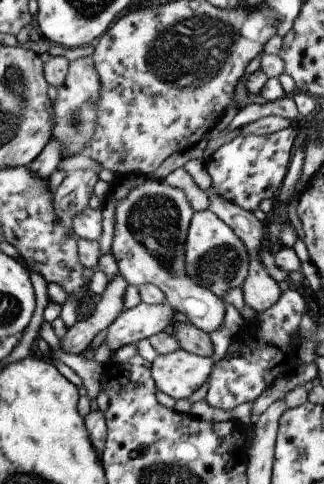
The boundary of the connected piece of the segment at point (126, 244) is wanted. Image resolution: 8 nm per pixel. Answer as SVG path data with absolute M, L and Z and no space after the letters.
M144 178L141 185L133 187L129 185L123 194L125 199L119 200L115 208L114 236L111 244L111 253L116 259L119 273L129 285L135 287L144 283L154 284L162 290L166 300L179 313L179 317L192 323L206 334L212 334L224 322L225 302L210 289L196 284L186 272L184 247L188 227L194 214L192 206L187 201L186 193L181 188L170 186L164 180Z

